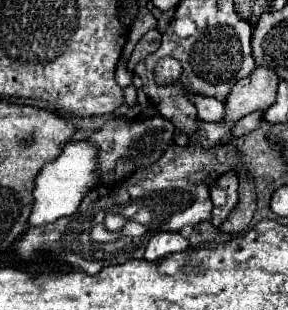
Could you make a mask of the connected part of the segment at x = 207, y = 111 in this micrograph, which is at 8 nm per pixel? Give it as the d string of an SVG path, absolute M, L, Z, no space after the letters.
M195 96L195 106L199 112L199 118L203 122L219 122L225 118L225 104L213 98L203 98L203 96Z

